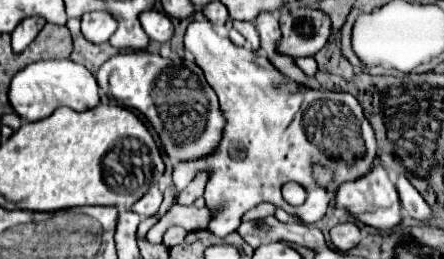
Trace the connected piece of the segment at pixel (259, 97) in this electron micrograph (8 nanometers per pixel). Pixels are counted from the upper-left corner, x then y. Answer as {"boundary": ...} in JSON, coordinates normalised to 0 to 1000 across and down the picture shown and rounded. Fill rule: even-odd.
{"boundary":[[[435,77],[417,124],[417,185],[439,216],[439,247],[457,270],[471,332],[493,371],[493,402],[507,425],[511,456],[511,517],[502,525],[502,556],[493,564],[493,587],[484,602],[471,602],[466,618],[435,618],[421,633],[399,633],[390,653],[390,780],[399,792],[396,761],[448,672],[462,664],[471,680],[462,718],[462,780],[475,811],[475,849],[466,865],[466,888],[484,911],[502,919],[520,903],[538,865],[556,811],[574,803],[588,780],[610,780],[615,795],[637,803],[646,826],[669,834],[687,865],[705,865],[723,849],[736,819],[736,726],[718,710],[718,695],[705,680],[705,641],[723,633],[736,649],[750,680],[750,710],[764,718],[773,703],[795,703],[836,664],[849,610],[849,541],[840,517],[840,494],[831,463],[818,440],[813,402],[800,371],[786,355],[755,355],[755,347],[727,347],[727,340],[696,340],[691,324],[673,324],[646,293],[637,293],[628,270],[615,263],[615,247],[570,201],[529,178],[516,147],[502,147],[484,124],[480,93],[466,77]],[[642,703],[673,703],[691,734],[691,772],[678,795],[651,795],[633,764],[633,718]]]}

